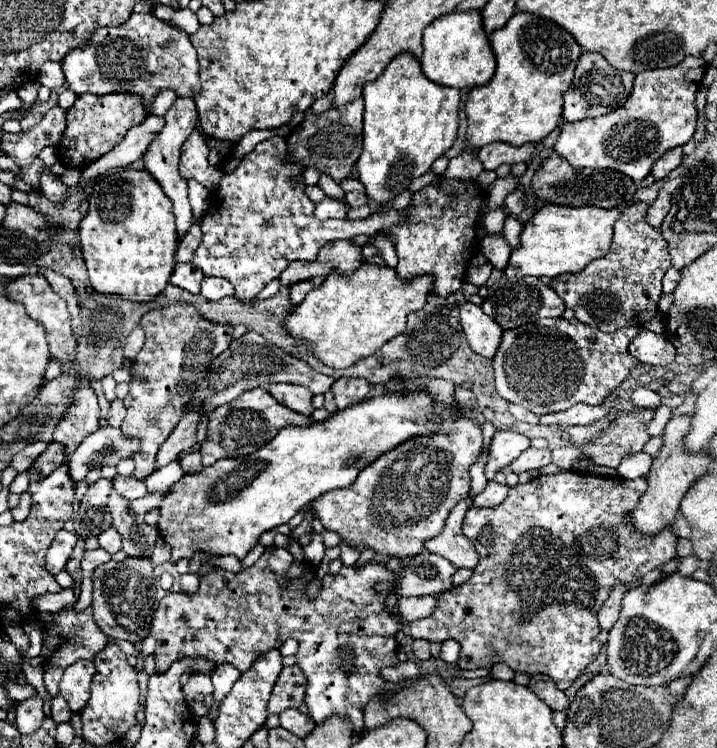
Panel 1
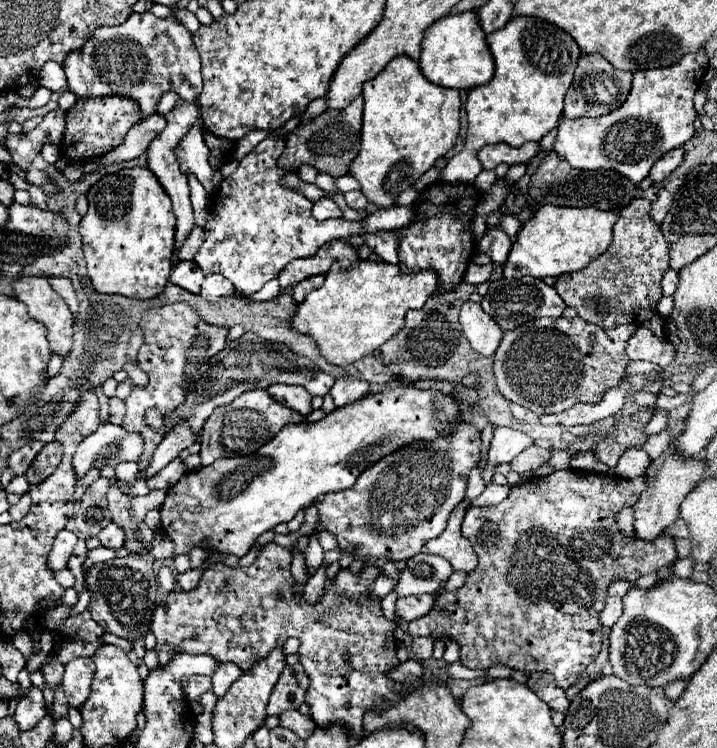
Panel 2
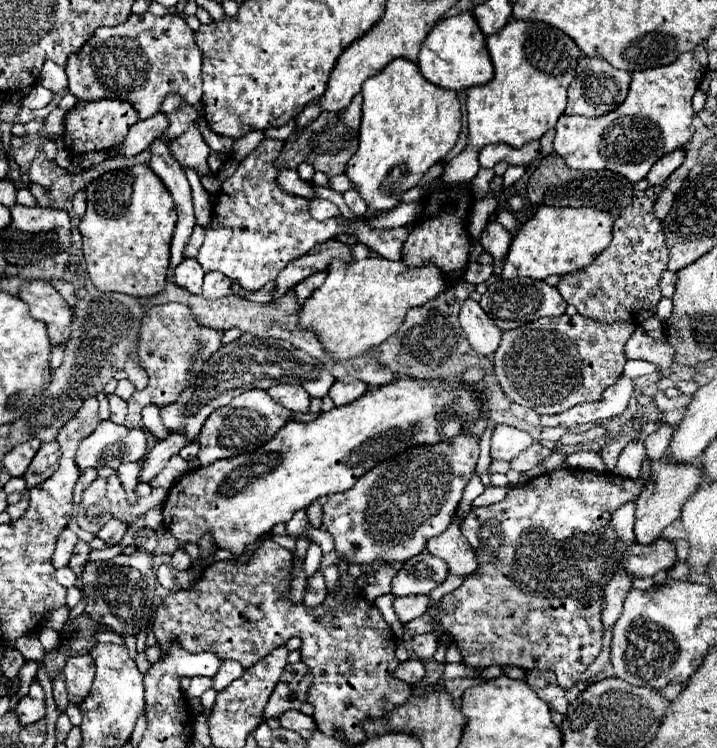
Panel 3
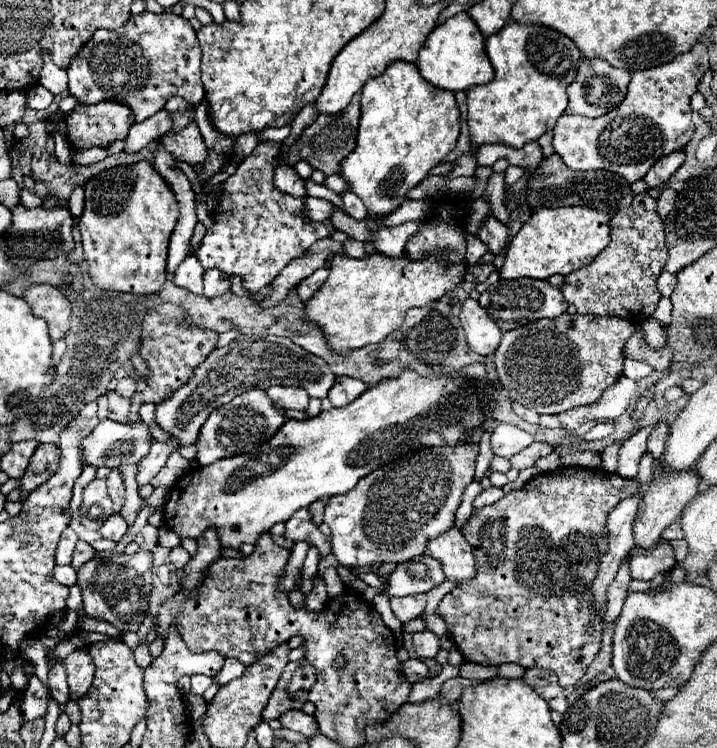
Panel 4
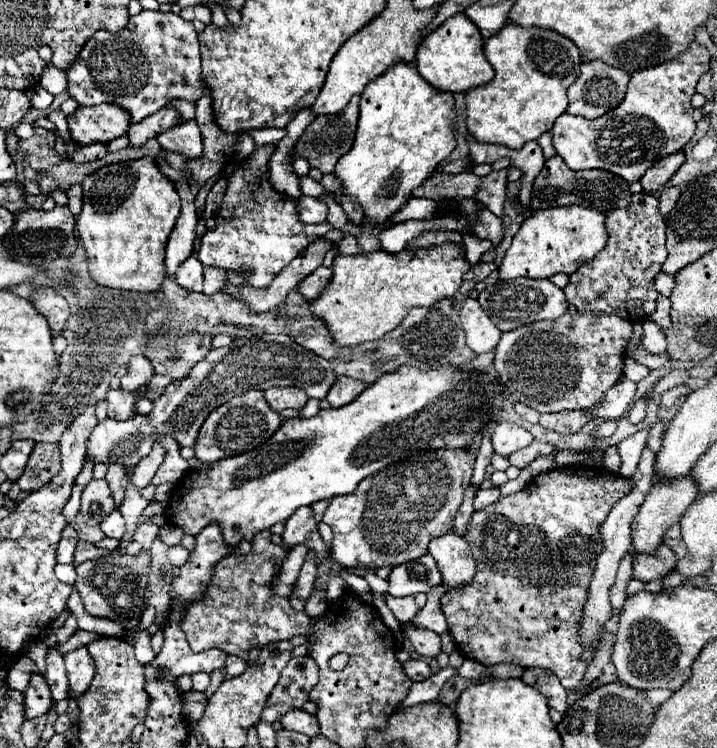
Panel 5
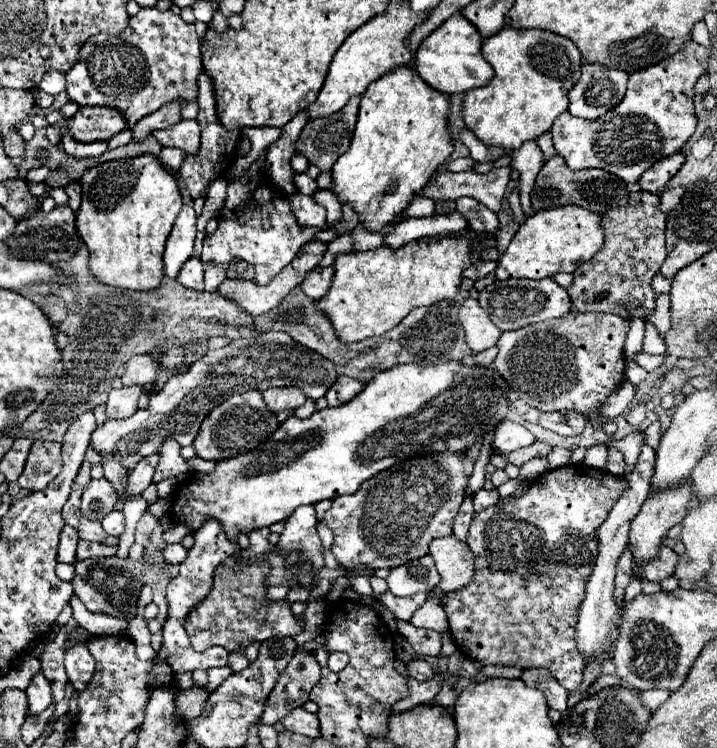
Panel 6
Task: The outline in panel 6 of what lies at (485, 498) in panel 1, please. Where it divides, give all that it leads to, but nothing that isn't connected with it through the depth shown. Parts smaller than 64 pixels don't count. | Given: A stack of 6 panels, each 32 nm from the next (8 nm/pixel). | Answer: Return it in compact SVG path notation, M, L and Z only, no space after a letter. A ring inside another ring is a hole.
M494 488L494 490L480 490L480 492L476 492L474 498L472 498L472 502L474 502L474 512L486 510L488 506L496 504L498 498L500 498L500 496L498 496L498 490L496 490L496 488Z

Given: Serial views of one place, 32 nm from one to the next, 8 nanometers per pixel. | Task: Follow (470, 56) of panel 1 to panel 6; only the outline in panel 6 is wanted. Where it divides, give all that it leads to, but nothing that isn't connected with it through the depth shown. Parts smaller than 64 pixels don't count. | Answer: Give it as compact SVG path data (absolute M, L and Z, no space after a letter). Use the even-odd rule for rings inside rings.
M462 14L450 16L440 28L422 40L420 48L416 50L416 72L428 86L442 94L462 94L472 88L486 86L492 80L494 70L484 60L480 48L482 38L478 30Z

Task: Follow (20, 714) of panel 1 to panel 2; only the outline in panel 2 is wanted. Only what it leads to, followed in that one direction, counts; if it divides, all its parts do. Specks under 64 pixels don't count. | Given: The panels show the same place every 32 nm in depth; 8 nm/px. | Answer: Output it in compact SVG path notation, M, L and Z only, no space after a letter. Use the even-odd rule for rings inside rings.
M30 686L30 692L18 702L14 716L16 716L20 730L34 728L46 716L44 696L42 696L42 690L38 686Z

